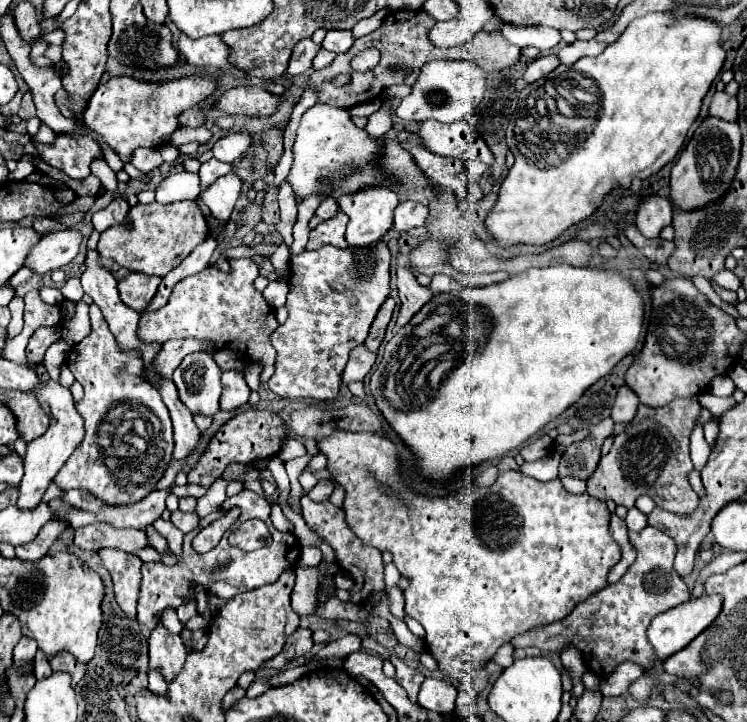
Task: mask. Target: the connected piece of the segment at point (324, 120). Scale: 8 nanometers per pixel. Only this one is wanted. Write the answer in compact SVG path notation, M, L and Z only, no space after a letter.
M316 103L314 107L306 109L300 127L296 131L294 141L294 167L288 175L288 181L294 187L294 193L298 199L308 197L310 193L322 191L318 179L328 177L330 185L324 187L326 191L334 193L334 197L340 197L344 193L352 193L354 189L362 189L368 185L382 185L386 175L378 171L376 157L380 153L380 141L370 139L364 129L358 129L352 121L346 109L336 109L334 105Z

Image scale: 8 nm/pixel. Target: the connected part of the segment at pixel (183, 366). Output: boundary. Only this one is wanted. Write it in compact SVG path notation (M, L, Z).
M190 353L178 365L172 375L174 385L178 387L180 401L194 413L194 415L216 415L220 411L218 399L222 393L220 383L222 371L214 363L210 353Z

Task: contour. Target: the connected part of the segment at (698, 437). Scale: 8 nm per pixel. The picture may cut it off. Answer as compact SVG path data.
M704 423L696 425L694 431L692 431L692 437L690 437L690 455L692 455L694 469L702 471L706 461L708 461L708 455L710 455L710 447L708 447L708 443L704 439Z

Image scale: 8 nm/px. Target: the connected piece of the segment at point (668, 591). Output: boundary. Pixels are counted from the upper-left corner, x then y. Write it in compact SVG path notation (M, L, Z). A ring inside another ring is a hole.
M652 525L644 527L638 533L628 531L628 537L636 549L636 559L618 583L596 591L594 597L588 597L586 601L576 605L576 609L564 621L542 625L530 629L528 633L516 635L510 641L512 647L538 647L542 651L560 651L564 649L564 645L572 643L582 651L586 667L602 679L608 677L622 661L640 663L644 669L652 667L652 647L646 639L646 629L650 621L656 615L678 607L680 603L686 603L690 599L690 593L682 577L674 571L676 545L672 537Z

